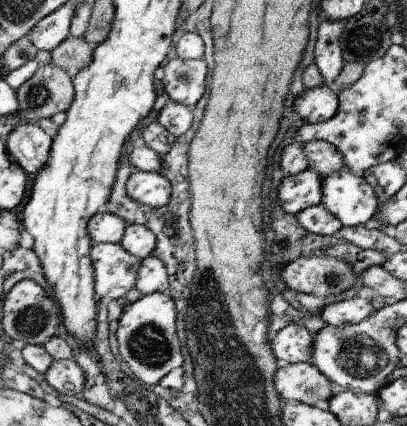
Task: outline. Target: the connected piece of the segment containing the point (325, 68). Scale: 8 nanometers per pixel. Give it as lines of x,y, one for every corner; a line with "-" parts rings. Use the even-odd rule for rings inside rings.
322,21
318,26
318,35
314,46
314,63
318,66
325,85
330,86
339,76
343,65
343,56
339,40
343,32
343,21

